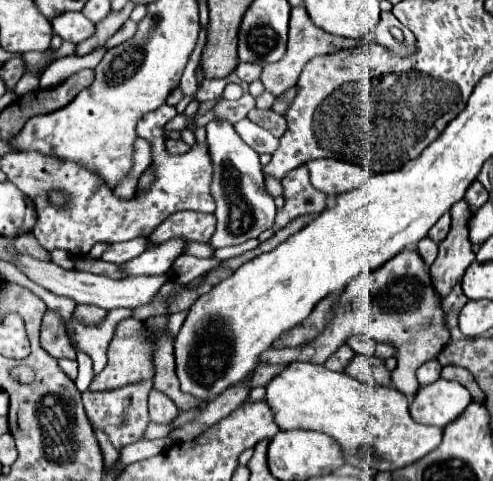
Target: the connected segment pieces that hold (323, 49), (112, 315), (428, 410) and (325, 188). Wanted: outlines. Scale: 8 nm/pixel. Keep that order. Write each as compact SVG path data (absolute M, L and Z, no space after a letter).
M296 6L292 8L290 12L290 34L288 34L288 50L286 50L286 56L274 64L268 64L264 66L264 72L262 72L262 84L264 88L272 94L272 96L282 96L288 88L296 86L296 80L304 68L304 64L308 60L312 60L314 56L322 56L322 54L330 54L330 52L338 52L338 50L344 50L344 48L354 48L354 40L350 38L340 38L340 36L332 36L320 28L316 28L312 24L312 20L308 18L306 10L302 6Z
M114 308L98 324L84 324L84 322L76 320L76 316L70 318L68 340L76 350L80 350L92 358L94 374L100 374L102 368L106 366L106 348L114 336L114 328L120 320L124 320L128 316L132 316L132 310Z
M439 378L428 388L422 386L410 406L414 422L446 428L472 404L470 392L461 384Z
M318 158L312 162L306 162L310 170L312 186L324 192L326 196L340 196L348 190L354 190L356 186L364 184L364 180L370 176L370 172L352 162L342 162L336 158Z

